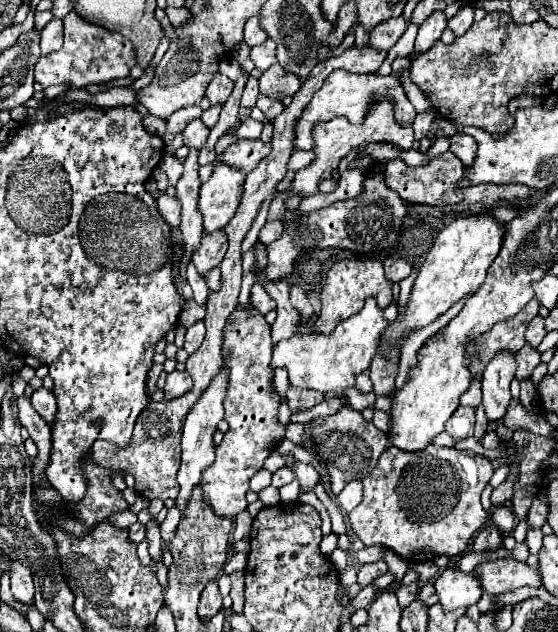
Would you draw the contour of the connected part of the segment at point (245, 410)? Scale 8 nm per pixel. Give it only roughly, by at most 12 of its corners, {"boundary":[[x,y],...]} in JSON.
{"boundary":[[237,305],[223,331],[229,431],[203,471],[217,515],[281,443],[271,329]]}

